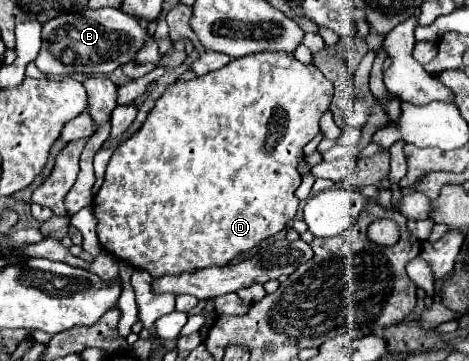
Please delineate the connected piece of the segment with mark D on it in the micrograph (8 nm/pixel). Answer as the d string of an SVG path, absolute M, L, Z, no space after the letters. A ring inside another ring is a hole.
M255 53L243 59L233 59L225 67L211 71L203 77L195 77L185 83L173 83L165 89L161 99L149 111L141 129L125 141L107 163L105 181L93 199L93 215L97 219L97 237L103 251L111 253L117 261L131 263L135 269L151 273L151 277L163 277L163 273L193 273L195 269L205 269L207 265L227 265L237 255L253 249L263 239L277 235L295 217L299 199L295 197L301 185L301 175L297 171L303 159L303 147L319 133L319 119L325 109L329 109L333 97L333 85L323 77L315 65L303 65L289 53Z

